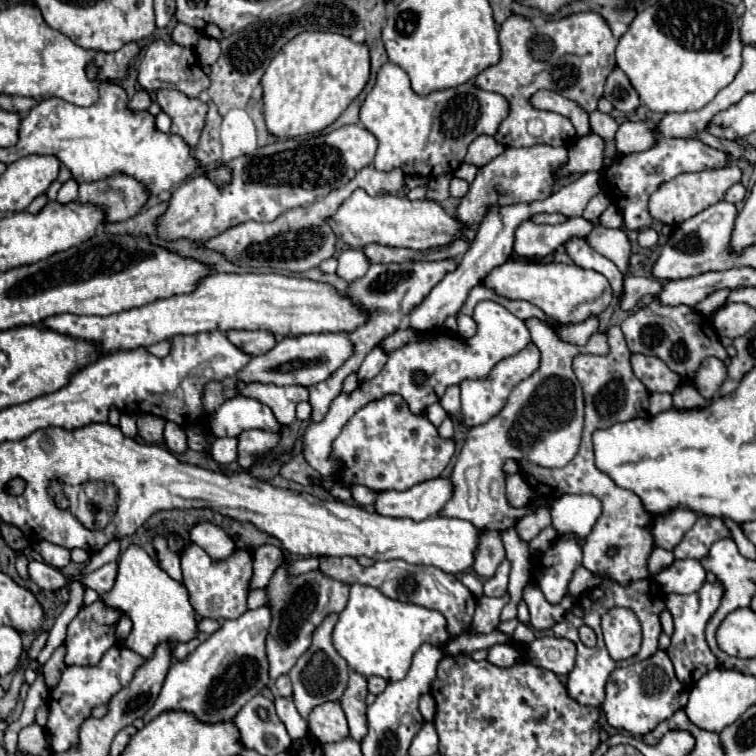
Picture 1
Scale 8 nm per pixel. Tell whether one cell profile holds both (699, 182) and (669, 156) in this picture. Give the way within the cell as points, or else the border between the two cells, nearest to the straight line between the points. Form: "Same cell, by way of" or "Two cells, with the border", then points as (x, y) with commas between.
Two cells, with the border (654, 219), (649, 212), (648, 201), (661, 184), (669, 182), (669, 180), (681, 174), (726, 168), (730, 164)

